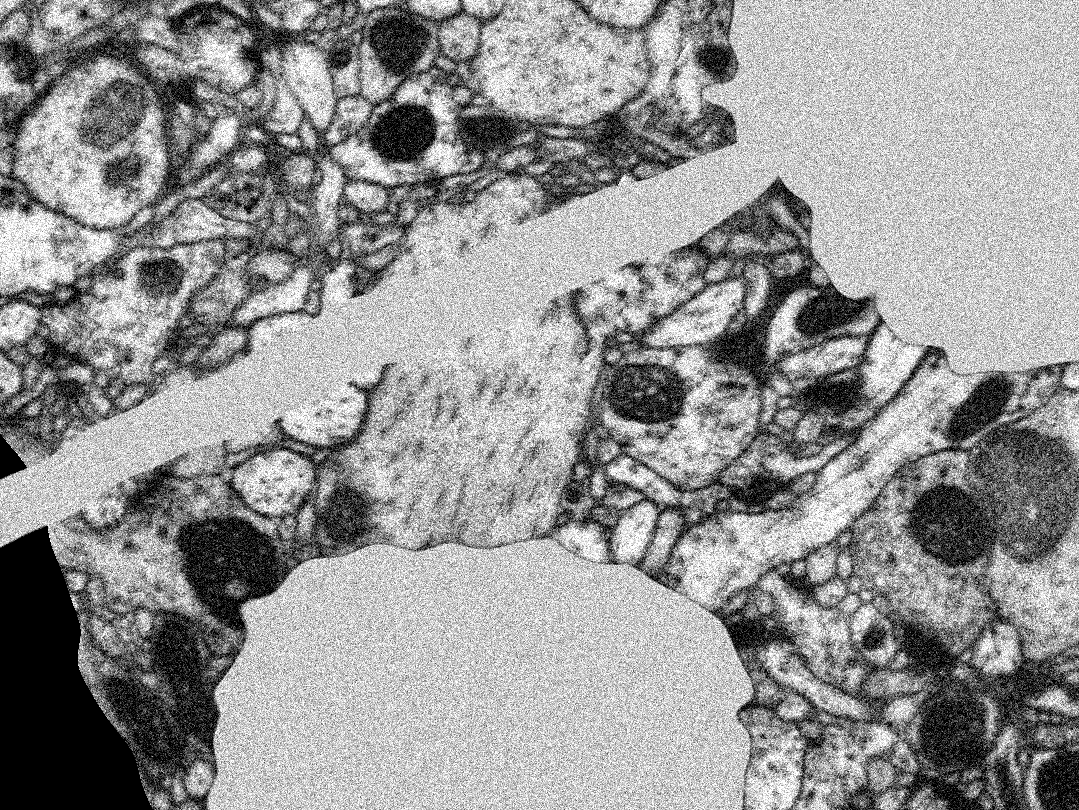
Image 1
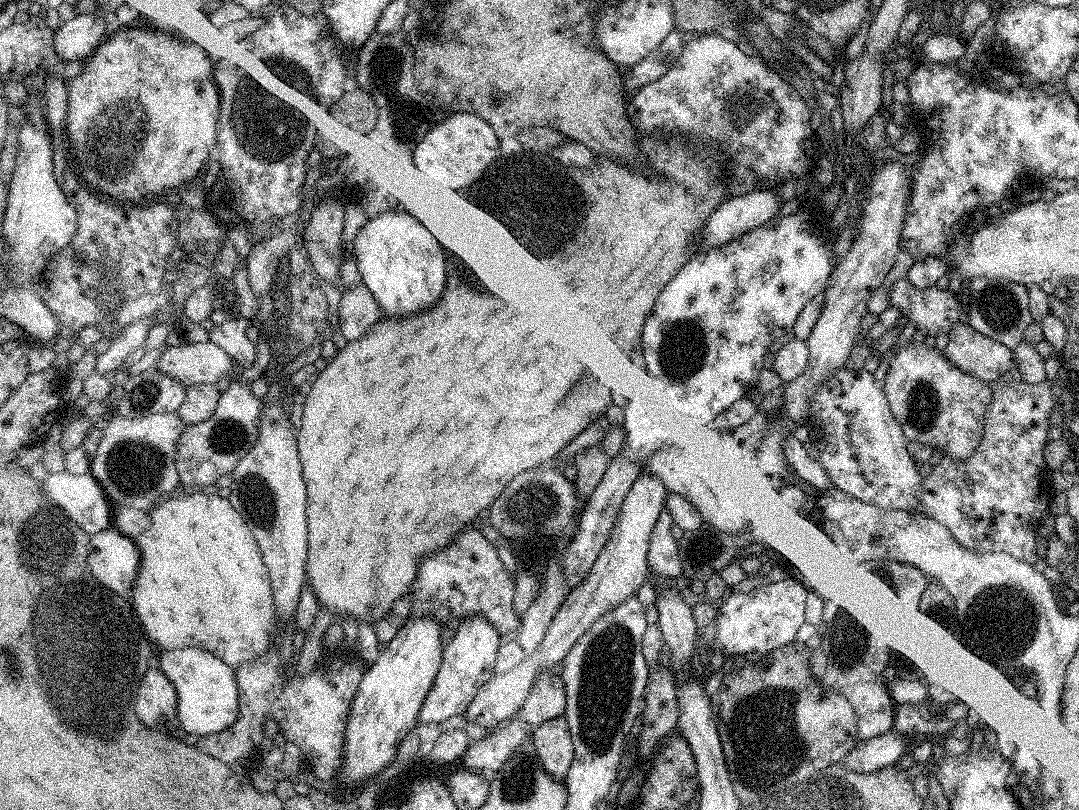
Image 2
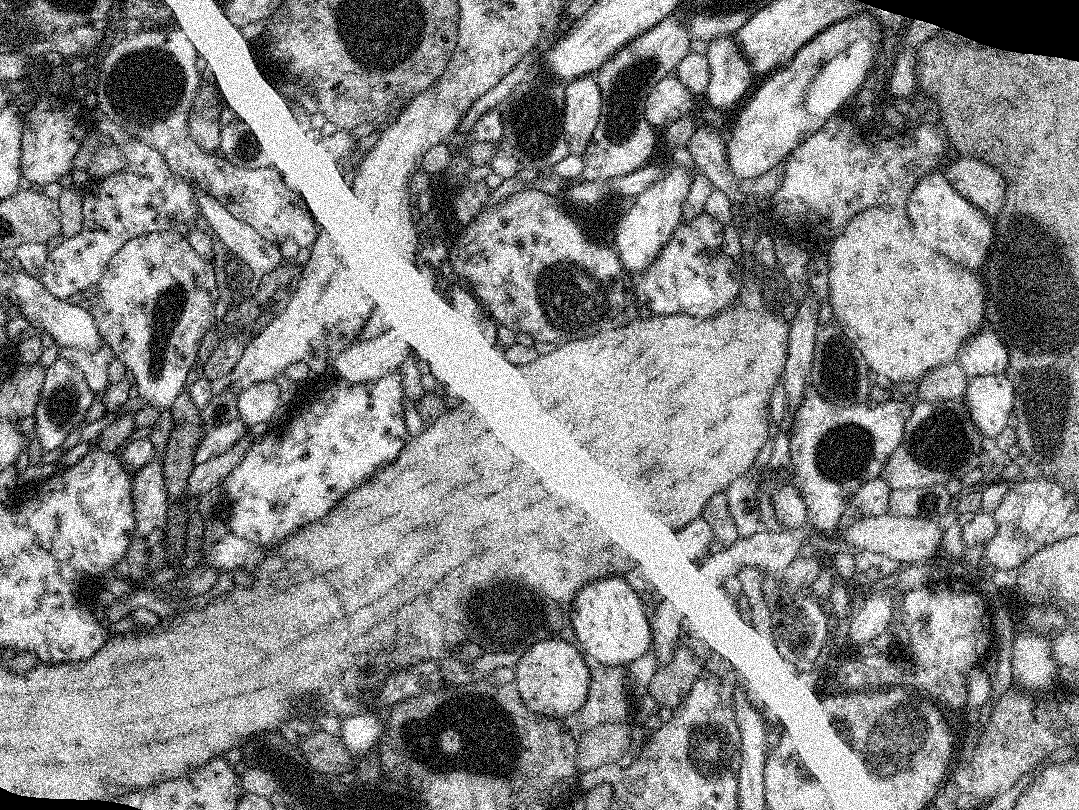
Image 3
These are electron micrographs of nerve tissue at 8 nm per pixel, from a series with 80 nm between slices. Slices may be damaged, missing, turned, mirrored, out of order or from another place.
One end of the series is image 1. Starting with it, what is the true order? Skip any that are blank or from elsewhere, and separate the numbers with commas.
1, 3, 2

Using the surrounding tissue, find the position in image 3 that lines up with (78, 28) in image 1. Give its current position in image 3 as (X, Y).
(989, 753)

